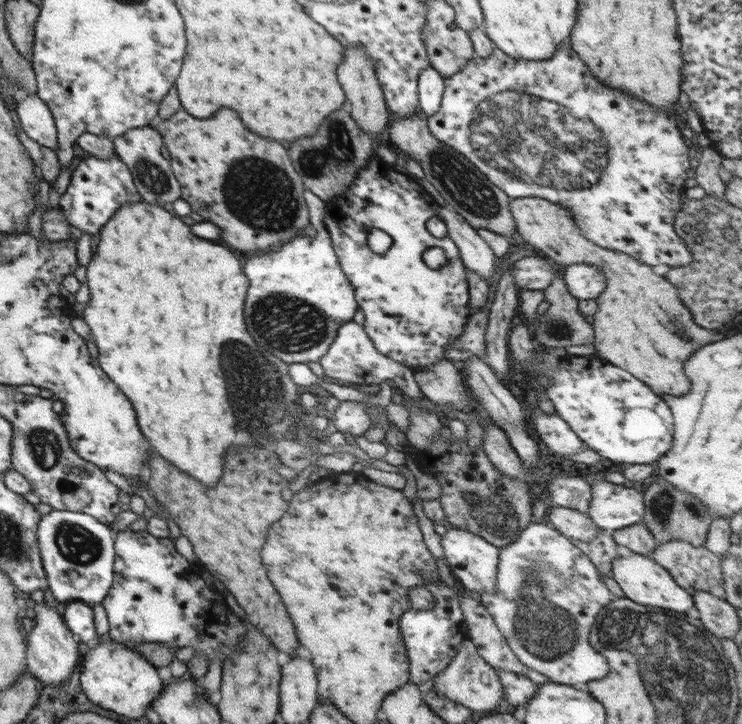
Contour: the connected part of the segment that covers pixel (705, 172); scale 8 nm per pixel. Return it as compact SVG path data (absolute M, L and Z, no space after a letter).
M715 150L706 151L705 157L700 159L700 164L696 166L695 180L704 188L708 195L715 196L717 199L725 198L725 182L720 179L718 169L721 166L722 157Z

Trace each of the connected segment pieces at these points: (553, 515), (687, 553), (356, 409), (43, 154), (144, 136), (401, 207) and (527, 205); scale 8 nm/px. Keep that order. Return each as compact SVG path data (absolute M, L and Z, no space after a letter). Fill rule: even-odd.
M553 505L548 516L550 526L571 540L589 541L595 539L600 530L586 513L568 507Z
M672 539L658 543L650 557L662 565L673 576L673 579L691 595L694 595L696 591L704 591L726 600L720 556L708 550L704 545L694 546L686 541Z
M342 401L335 410L332 421L340 433L350 433L354 437L368 433L372 427L365 404L357 401Z
M20 123L17 124L17 131L20 133L21 143L29 150L30 157L38 165L42 178L52 186L60 176L61 170L57 154L43 144L32 140Z
M154 124L146 127L131 128L120 136L113 138L115 154L129 167L134 184L142 200L164 207L181 198L181 184L174 176L171 161L162 156L162 135L154 128Z
M373 155L364 170L358 172L350 188L336 196L332 204L325 208L326 216L323 219L332 236L334 252L346 278L354 287L356 302L365 316L363 327L378 352L412 371L446 360L444 352L447 346L460 336L469 319L469 286L467 268L457 244L449 236L436 238L426 229L426 222L439 214L440 207L433 197L422 188L420 181L397 171L394 165L384 164ZM375 228L384 230L392 238L392 246L384 254L376 254L368 248L368 232ZM434 247L443 248L446 252L446 266L442 270L432 270L422 262L424 250Z
M538 197L514 199L509 202L512 218L515 220L519 240L528 247L536 249L559 268L572 264L590 264L598 266L606 277L606 288L595 298L598 310L591 318L595 332L595 350L598 357L619 368L626 368L628 373L636 376L642 383L646 382L652 392L658 396L684 396L692 390L688 376L684 375L684 364L698 348L726 338L725 332L702 328L693 319L689 308L681 301L676 285L666 277L652 271L649 264L624 254L620 251L602 248L588 240L579 229L572 211L558 203L551 203Z

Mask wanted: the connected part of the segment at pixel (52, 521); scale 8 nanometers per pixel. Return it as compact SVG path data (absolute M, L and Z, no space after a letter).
M53 509L38 523L38 546L49 588L58 602L101 604L113 583L115 533L89 514Z

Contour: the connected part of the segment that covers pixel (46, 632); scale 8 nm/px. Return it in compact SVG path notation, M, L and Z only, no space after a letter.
M46 603L39 608L40 612L34 615L36 625L26 634L28 641L28 670L44 686L61 687L62 683L70 678L74 667L80 667L82 656L78 653L78 642L74 641L74 634L68 629L63 616L58 613L56 607L50 607Z

